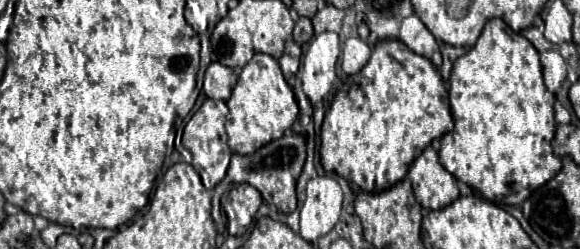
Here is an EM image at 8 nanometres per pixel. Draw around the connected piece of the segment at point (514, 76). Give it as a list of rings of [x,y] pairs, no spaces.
[[[490,19],[476,45],[454,61],[448,99],[454,131],[442,137],[438,151],[440,163],[450,175],[476,189],[484,199],[498,205],[520,205],[532,191],[542,187],[562,169],[560,157],[556,157],[550,147],[556,131],[554,95],[544,87],[538,51],[520,33],[510,31],[502,19]]]

